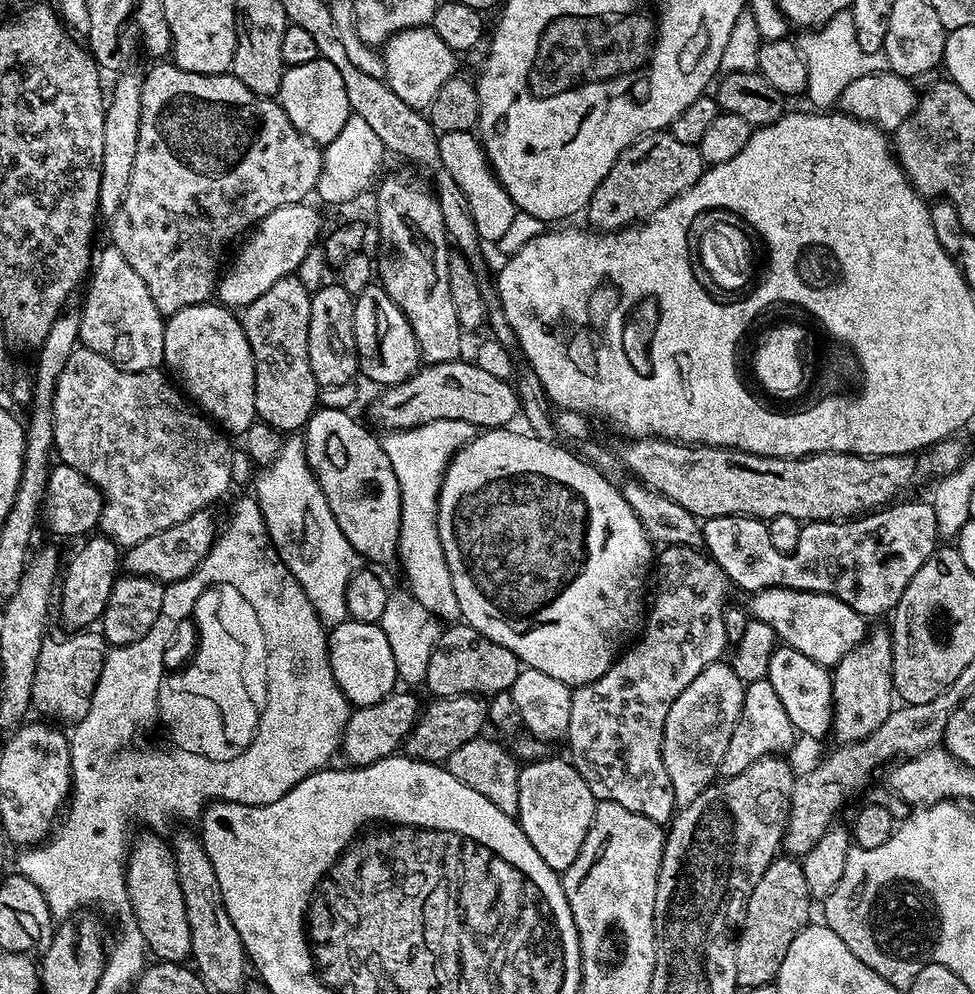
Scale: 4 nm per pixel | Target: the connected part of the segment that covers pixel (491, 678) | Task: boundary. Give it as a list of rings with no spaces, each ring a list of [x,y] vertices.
[[[456,622],[441,631],[434,654],[430,654],[430,667],[426,669],[424,684],[432,691],[433,697],[474,694],[490,698],[499,692],[511,690],[521,667],[520,659],[506,650],[506,646],[490,642],[486,634],[474,630],[469,624]]]

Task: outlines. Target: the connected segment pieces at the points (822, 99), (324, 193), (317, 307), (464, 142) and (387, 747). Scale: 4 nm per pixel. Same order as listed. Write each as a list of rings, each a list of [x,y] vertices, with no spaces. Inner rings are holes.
[[[851,11],[839,12],[823,27],[807,31],[801,36],[803,37],[799,37],[798,43],[807,66],[805,97],[810,100],[809,105],[813,109],[826,110],[830,105],[833,107],[839,101],[842,90],[857,78],[890,70],[889,59],[882,50],[870,52],[859,45]]]
[[[353,114],[346,118],[346,126],[342,126],[338,138],[323,145],[322,151],[322,174],[316,183],[315,195],[321,196],[328,204],[348,204],[358,199],[368,187],[372,188],[381,175],[380,163],[386,157],[386,149],[381,138],[374,134],[373,127]]]
[[[328,282],[312,293],[310,302],[310,370],[314,370],[314,378],[320,388],[351,384],[358,376],[358,361],[356,359],[356,343],[354,342],[354,306],[356,302],[352,295],[339,282]]]
[[[475,131],[441,132],[439,133],[438,151],[442,156],[443,165],[450,170],[451,177],[458,182],[458,186],[462,188],[467,201],[470,202],[475,229],[478,230],[480,239],[485,245],[495,245],[506,234],[506,230],[510,230],[510,222],[514,222],[514,214],[518,209],[493,172],[492,164],[487,154],[484,153],[484,146],[480,143],[479,135]]]
[[[393,691],[391,696],[382,698],[382,702],[374,702],[374,706],[356,708],[349,715],[347,724],[341,736],[341,753],[348,758],[347,763],[351,767],[372,765],[375,760],[381,760],[393,755],[403,745],[404,739],[410,734],[410,730],[416,724],[422,711],[421,701],[416,701],[415,691]]]

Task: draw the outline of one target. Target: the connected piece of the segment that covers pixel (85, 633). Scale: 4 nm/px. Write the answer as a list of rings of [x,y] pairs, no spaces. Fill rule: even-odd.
[[[82,630],[69,636],[72,637],[62,642],[47,643],[40,652],[32,682],[31,705],[44,715],[41,717],[75,724],[88,714],[108,643],[103,633],[96,630]]]

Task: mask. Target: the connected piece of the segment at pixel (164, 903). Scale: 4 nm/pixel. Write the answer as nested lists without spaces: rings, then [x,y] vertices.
[[[152,830],[141,831],[136,841],[131,841],[128,848],[128,862],[124,865],[126,870],[126,890],[130,898],[132,913],[136,919],[138,930],[142,934],[147,951],[152,952],[157,961],[165,960],[175,964],[187,961],[192,954],[190,946],[190,922],[186,922],[186,902],[182,902],[182,886],[178,886],[178,870],[172,857],[172,850],[163,835]]]

